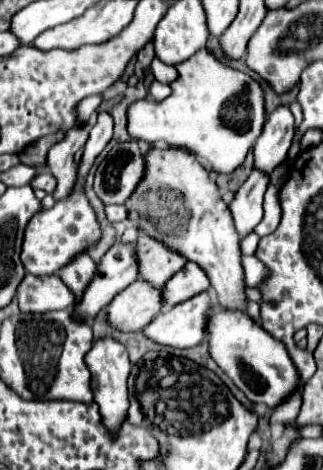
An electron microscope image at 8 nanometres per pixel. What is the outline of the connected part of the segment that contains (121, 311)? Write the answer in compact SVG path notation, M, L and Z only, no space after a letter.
M137 279L109 303L109 323L119 331L139 331L161 311L161 301L161 289Z

